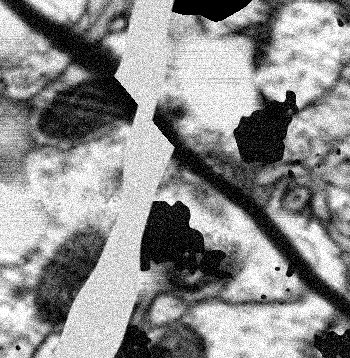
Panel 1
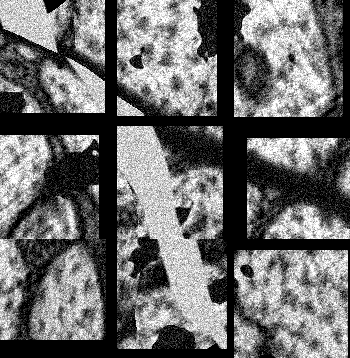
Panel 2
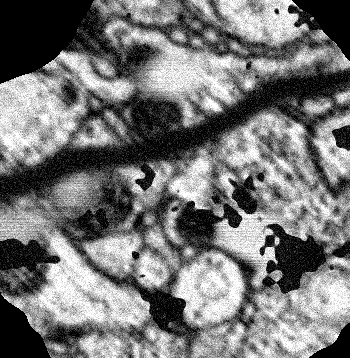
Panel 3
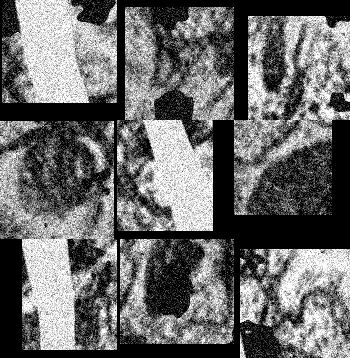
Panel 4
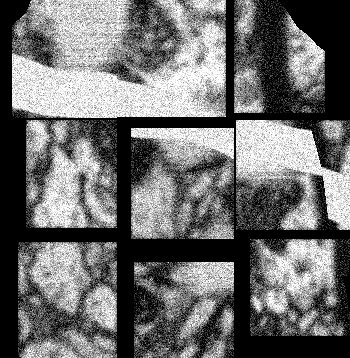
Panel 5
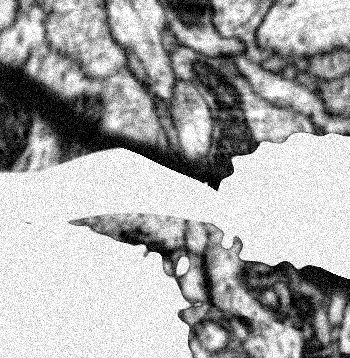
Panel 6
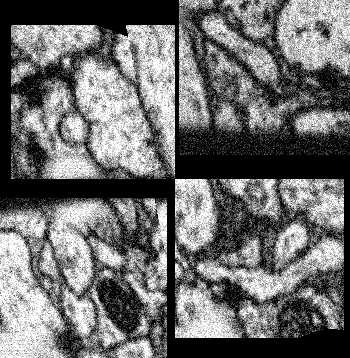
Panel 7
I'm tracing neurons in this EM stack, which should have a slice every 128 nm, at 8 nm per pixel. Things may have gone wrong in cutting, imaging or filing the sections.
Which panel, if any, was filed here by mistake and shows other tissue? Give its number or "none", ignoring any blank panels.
2

